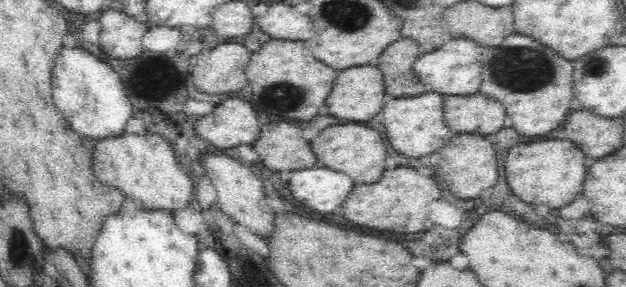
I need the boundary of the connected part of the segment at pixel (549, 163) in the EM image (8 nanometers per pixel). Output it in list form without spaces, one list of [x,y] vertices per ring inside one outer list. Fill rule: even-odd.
[[[559,138],[536,143],[520,143],[508,151],[506,179],[514,195],[528,205],[548,205],[552,211],[572,203],[580,193],[586,177],[584,152],[573,141]]]

